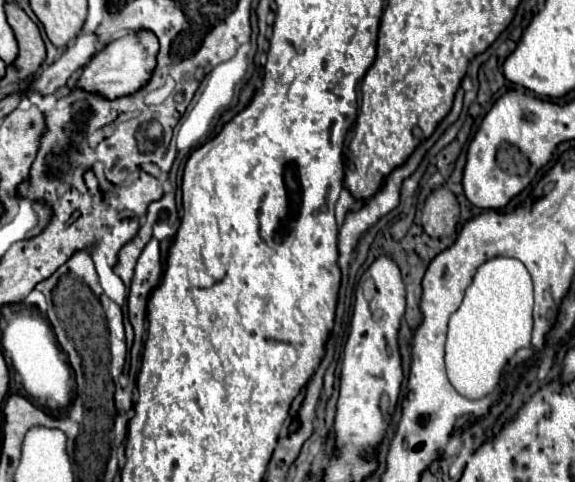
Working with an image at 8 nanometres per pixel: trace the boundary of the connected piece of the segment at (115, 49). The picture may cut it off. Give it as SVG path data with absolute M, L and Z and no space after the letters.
M135 32L123 38L111 40L101 52L97 52L91 62L81 70L77 84L89 92L101 92L107 98L119 98L137 92L149 80L155 68L155 56L159 50L159 42L151 32Z

